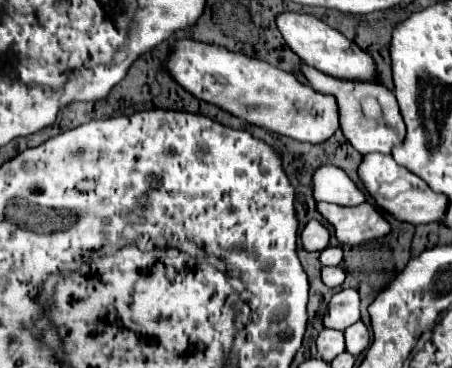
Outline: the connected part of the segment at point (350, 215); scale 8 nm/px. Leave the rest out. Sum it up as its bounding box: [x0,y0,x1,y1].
[316,203,392,245]

